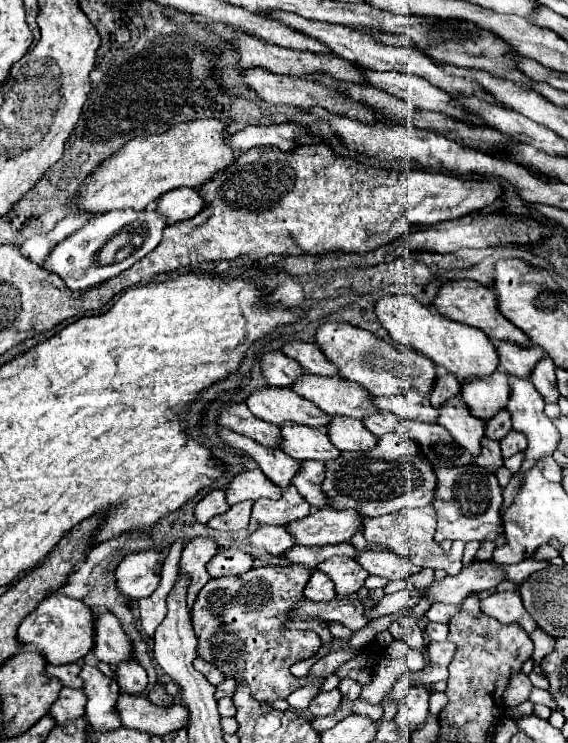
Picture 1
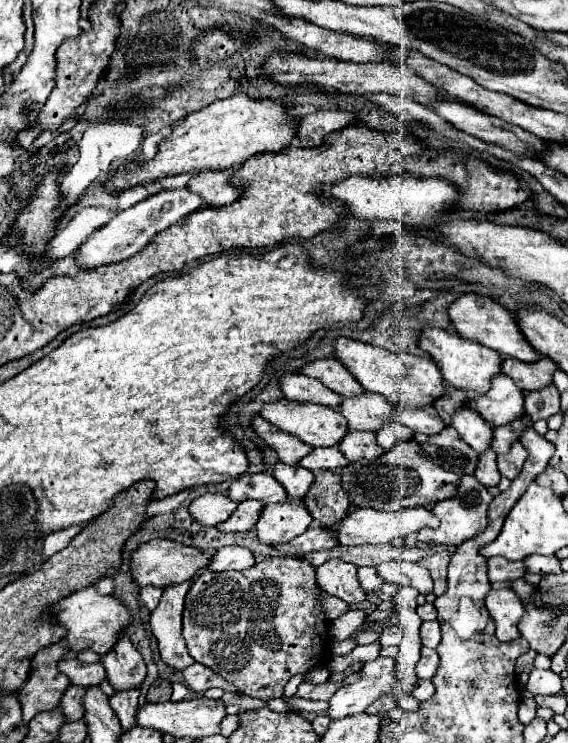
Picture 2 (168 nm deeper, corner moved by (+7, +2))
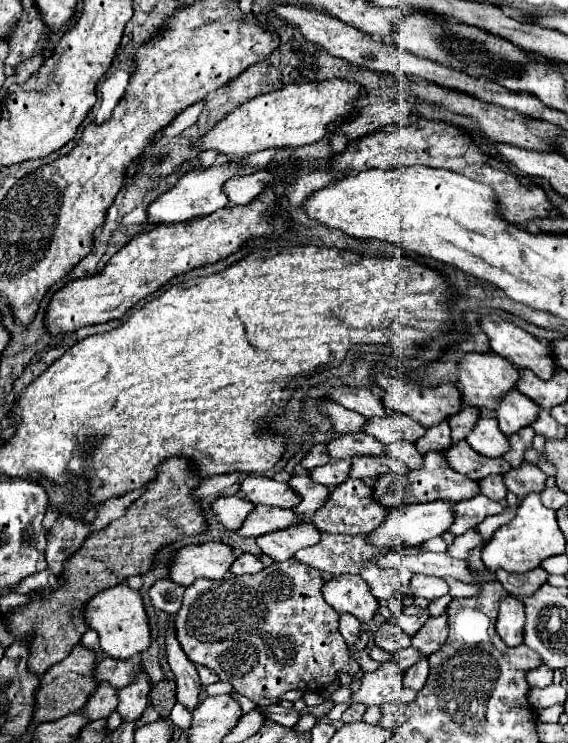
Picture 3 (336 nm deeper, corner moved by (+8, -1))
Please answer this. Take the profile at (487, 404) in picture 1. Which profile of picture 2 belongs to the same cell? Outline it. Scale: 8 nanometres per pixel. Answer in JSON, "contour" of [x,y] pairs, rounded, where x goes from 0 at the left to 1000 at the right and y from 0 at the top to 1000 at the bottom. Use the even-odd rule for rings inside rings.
{"contour":[[[875,503],[868,509],[864,525],[857,530],[840,530],[822,546],[840,552],[864,573],[886,573],[924,557],[921,536],[921,525],[910,522],[900,509]]]}

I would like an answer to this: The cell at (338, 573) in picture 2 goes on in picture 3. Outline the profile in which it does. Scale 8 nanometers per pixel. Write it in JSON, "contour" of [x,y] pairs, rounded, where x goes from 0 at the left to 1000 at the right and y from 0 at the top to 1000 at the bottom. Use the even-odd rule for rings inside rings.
{"contour":[[[599,774],[577,779],[567,787],[567,801],[595,825],[620,825],[634,836],[651,836],[665,822],[665,809],[630,774]]]}

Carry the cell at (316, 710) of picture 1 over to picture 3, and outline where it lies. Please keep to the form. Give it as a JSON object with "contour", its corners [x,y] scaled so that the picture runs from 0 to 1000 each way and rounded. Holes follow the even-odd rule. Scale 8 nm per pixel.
{"contour":[[[683,890],[669,895],[658,906],[644,906],[637,911],[634,927],[620,933],[620,946],[637,946],[644,952],[665,949],[673,952],[676,946],[694,946],[704,938],[708,930],[708,914],[704,914],[704,900],[694,890]]]}

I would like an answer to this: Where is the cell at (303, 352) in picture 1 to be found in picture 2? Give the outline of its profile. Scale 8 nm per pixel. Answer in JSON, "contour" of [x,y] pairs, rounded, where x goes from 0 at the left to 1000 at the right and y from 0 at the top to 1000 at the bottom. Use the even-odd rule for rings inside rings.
{"contour":[[[590,482],[555,485],[540,495],[533,495],[533,503],[569,514],[576,522],[583,522],[586,528],[593,528],[593,530],[600,530],[607,536],[621,536],[625,530],[639,528],[636,517],[625,511],[625,506],[618,506],[607,498],[607,493]]]}

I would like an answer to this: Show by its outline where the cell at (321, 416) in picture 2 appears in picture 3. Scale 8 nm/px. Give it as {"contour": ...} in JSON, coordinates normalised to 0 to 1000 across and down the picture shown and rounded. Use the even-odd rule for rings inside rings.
{"contour":[[[609,583],[595,585],[581,594],[574,594],[574,607],[581,610],[585,618],[613,618],[630,610],[676,610],[676,599],[669,594],[658,594],[658,588],[644,583]]]}

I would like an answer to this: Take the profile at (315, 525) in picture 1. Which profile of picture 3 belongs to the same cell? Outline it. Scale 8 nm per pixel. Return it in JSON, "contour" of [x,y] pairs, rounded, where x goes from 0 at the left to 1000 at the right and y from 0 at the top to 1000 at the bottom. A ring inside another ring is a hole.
{"contour":[[[764,674],[764,677],[736,677],[736,680],[715,680],[708,685],[690,685],[680,690],[676,701],[665,707],[665,712],[658,712],[655,717],[648,717],[648,731],[658,736],[704,736],[704,734],[722,734],[722,736],[736,736],[746,728],[761,725],[761,723],[775,723],[792,707],[799,696],[799,680],[792,674]]]}

